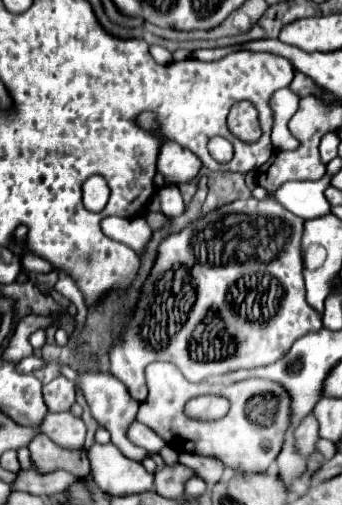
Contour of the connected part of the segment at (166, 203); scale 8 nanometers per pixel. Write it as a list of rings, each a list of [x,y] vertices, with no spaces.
[[[163,186],[157,190],[157,196],[159,196],[159,202],[161,202],[161,212],[169,218],[175,218],[175,216],[181,216],[185,206],[183,206],[183,200],[181,200],[181,194],[179,194],[179,188],[169,188],[169,186]]]

